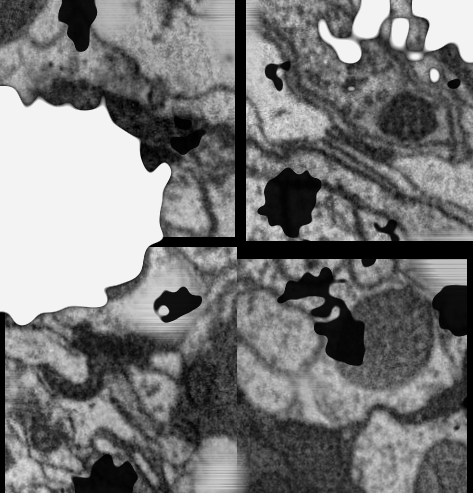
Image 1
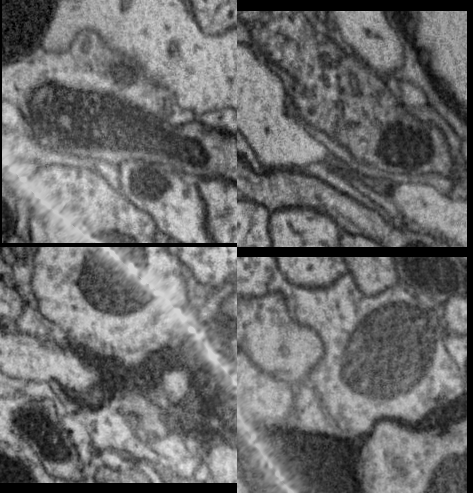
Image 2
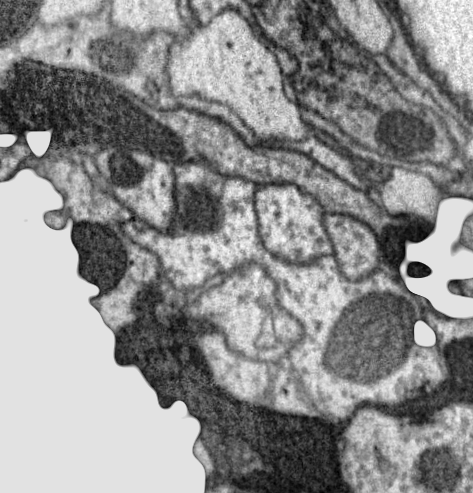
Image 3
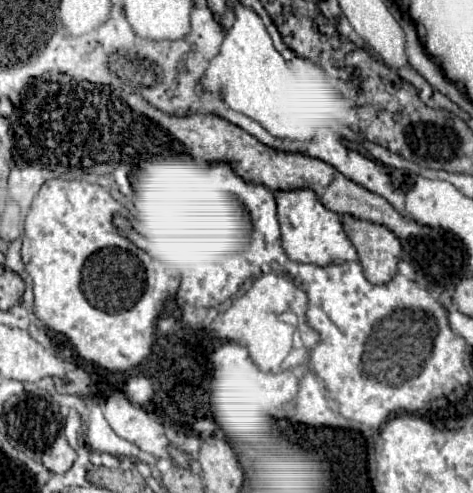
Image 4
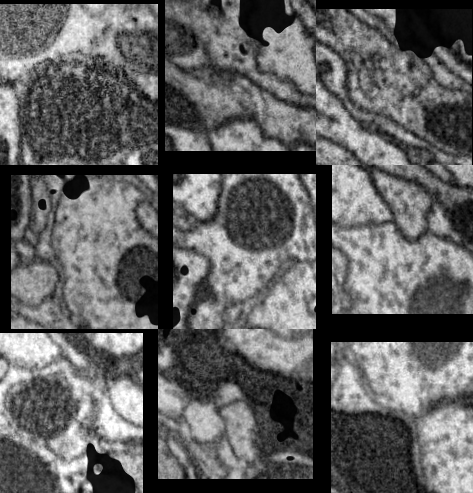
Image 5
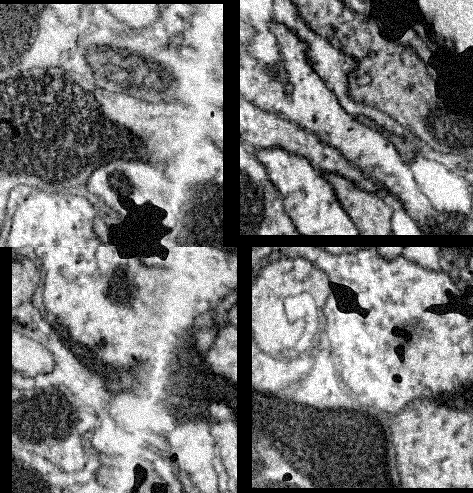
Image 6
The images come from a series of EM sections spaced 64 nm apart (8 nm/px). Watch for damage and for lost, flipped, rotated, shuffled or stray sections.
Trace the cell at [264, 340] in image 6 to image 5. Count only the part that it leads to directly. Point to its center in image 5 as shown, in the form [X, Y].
[285, 312]

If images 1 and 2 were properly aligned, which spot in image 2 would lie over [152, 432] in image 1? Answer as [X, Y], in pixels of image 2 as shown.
[164, 449]

